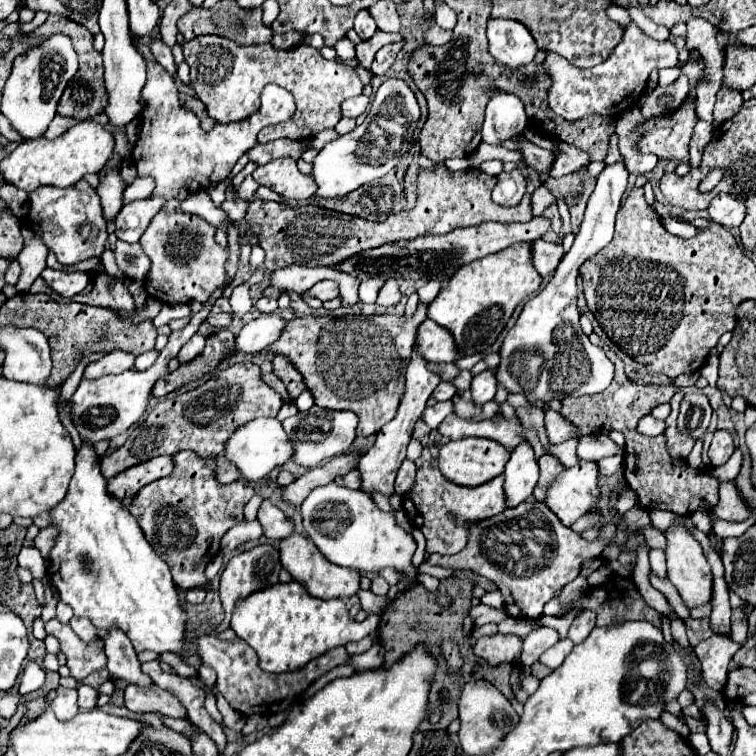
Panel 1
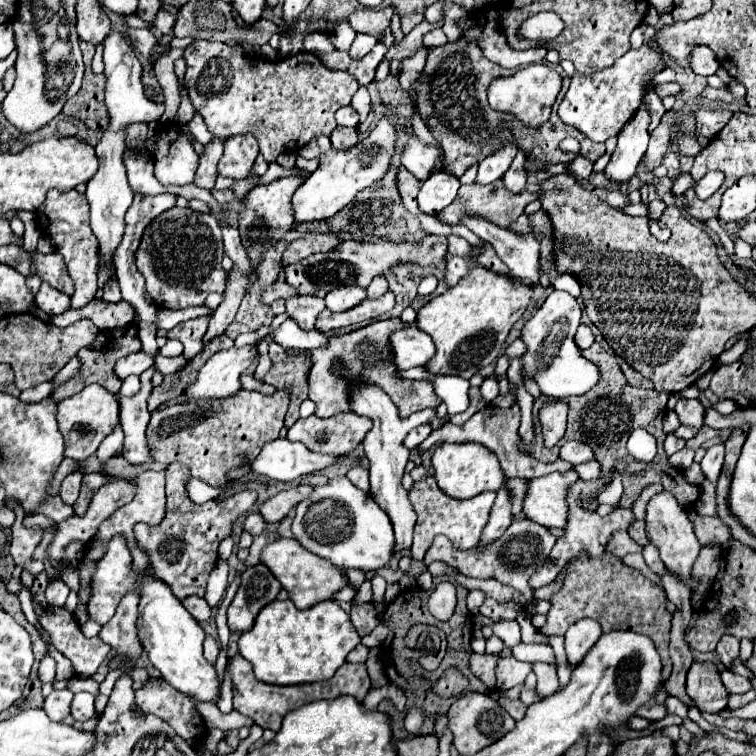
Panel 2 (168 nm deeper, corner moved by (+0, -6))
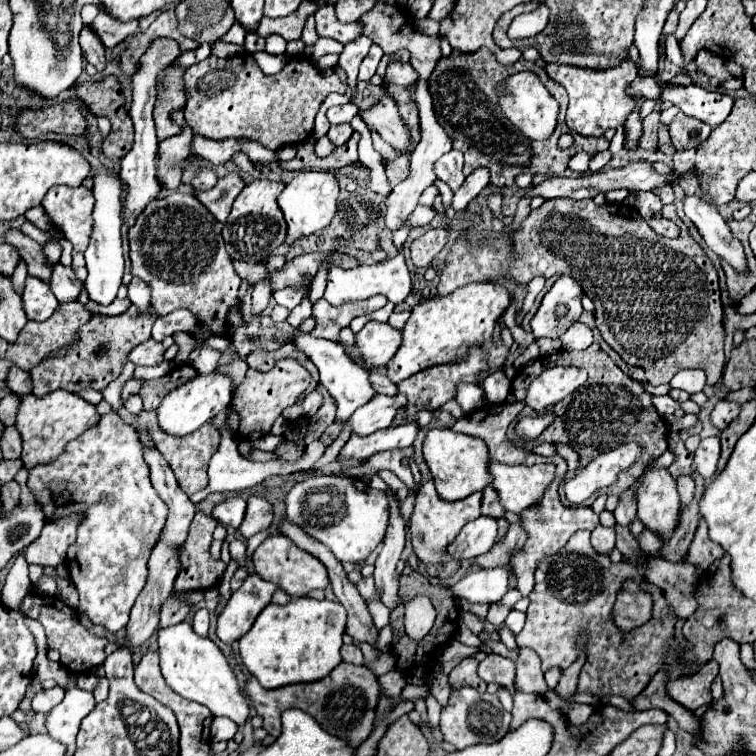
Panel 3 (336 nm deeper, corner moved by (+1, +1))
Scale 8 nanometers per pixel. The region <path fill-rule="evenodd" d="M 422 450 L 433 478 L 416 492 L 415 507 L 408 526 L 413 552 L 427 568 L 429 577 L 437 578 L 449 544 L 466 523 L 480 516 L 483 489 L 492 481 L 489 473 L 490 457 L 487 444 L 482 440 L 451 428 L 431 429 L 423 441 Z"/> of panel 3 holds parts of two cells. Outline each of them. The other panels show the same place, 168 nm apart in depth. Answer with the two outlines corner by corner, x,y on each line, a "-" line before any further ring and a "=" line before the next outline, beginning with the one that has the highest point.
433,428
425,437
422,450
425,463
433,475
437,495
443,501
455,502
465,499
474,493
483,492
483,489
491,484
487,444
476,437
455,432
451,428
=
431,480
420,487
414,498
415,507
410,516
410,524
408,524
413,552
419,558
420,563
427,568
429,577
437,578
449,544
454,541
466,523
470,523
480,516
482,492
474,493
459,501
447,502
438,497
434,481

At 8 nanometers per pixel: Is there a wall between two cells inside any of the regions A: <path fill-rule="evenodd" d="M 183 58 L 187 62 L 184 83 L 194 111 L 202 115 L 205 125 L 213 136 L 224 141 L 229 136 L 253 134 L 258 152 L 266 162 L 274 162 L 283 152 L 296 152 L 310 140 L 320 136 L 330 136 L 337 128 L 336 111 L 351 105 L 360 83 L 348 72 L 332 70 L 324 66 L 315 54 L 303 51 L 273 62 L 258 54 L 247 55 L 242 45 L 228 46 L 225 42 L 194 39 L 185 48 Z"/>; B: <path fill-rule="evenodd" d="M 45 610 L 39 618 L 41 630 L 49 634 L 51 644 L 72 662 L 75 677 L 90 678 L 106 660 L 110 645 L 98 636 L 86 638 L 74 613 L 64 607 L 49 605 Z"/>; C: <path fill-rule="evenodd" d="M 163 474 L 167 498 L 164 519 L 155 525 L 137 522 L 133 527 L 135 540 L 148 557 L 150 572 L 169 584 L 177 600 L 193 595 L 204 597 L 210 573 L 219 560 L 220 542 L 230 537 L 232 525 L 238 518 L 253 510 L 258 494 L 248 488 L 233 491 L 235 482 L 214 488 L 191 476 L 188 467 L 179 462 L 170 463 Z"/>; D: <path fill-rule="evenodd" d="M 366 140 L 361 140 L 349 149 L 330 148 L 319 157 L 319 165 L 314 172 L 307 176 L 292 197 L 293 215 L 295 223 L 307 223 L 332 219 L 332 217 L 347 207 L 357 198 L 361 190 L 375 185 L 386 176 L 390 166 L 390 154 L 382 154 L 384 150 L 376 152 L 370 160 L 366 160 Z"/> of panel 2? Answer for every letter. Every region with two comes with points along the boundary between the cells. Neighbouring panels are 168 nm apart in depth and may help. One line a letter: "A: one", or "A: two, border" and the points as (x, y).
A: one
B: one
C: two, border (190, 475), (185, 482), (185, 489), (187, 495), (195, 503), (219, 498), (232, 490)
D: one

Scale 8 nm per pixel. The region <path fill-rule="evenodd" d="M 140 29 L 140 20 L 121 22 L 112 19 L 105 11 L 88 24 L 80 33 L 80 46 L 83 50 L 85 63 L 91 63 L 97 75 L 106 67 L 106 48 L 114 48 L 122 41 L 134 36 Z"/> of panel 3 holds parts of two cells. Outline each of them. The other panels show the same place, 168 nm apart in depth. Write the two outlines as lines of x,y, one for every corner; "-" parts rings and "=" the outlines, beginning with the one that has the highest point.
105,11
99,14
88,24
95,34
98,34
99,41
102,41
103,48
114,48
122,41
134,36
140,29
140,20
121,22
112,19
=
83,26
80,33
80,46
83,50
85,63
91,63
95,67
97,75
103,73
106,67
106,48
103,48
98,34
95,34
90,26

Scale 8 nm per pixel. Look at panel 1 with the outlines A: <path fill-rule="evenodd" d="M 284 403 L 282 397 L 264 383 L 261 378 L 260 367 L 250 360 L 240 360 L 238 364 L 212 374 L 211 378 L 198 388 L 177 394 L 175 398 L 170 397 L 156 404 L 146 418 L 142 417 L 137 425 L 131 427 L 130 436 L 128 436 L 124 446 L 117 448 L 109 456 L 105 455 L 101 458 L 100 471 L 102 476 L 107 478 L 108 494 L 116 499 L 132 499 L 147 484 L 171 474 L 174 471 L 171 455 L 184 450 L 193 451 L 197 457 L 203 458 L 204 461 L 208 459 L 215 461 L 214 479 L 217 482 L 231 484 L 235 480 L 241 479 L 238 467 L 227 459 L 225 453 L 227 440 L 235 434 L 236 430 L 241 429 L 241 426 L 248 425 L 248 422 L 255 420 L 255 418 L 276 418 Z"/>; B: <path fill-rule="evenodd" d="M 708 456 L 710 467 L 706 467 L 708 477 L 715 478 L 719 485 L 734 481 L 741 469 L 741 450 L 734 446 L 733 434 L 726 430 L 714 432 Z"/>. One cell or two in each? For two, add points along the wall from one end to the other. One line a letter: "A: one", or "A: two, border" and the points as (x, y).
A: two, border (170, 455), (163, 454), (152, 457), (132, 465), (107, 479)
B: two, border (735, 448), (727, 461), (719, 466), (710, 466)

